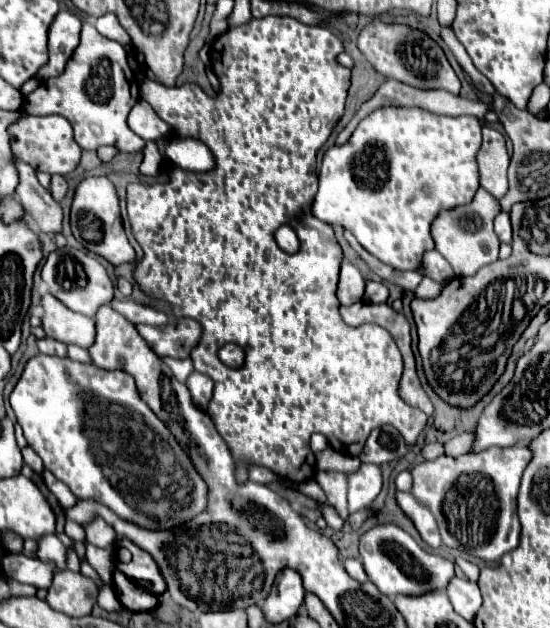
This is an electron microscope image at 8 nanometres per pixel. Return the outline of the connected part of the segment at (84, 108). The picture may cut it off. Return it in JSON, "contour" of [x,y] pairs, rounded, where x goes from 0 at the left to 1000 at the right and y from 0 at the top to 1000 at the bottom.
{"contour":[[[155,35],[147,67],[125,92],[118,115],[75,131],[71,140],[45,156],[42,175],[56,185],[107,182],[122,188],[136,207],[136,226],[151,239],[176,239],[180,232],[205,229],[216,242],[253,242],[264,232],[260,220],[231,207],[231,185],[249,159],[253,137],[231,102],[227,76],[216,67],[184,57],[165,35]]]}

